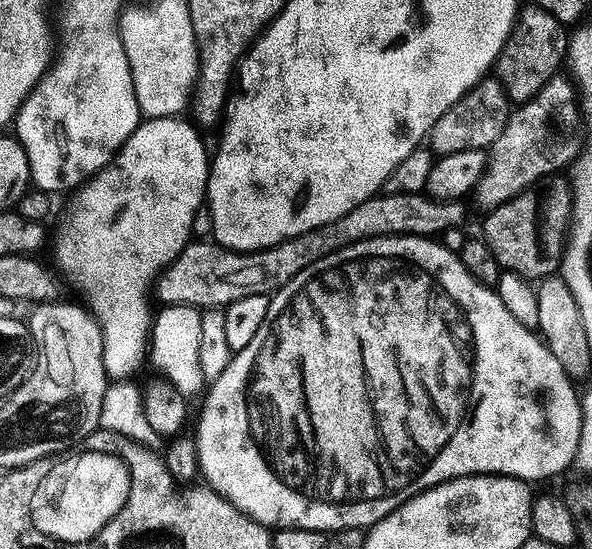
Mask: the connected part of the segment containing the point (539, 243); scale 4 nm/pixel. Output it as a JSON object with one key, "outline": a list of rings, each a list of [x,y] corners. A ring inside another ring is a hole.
{"outline":[[[528,190],[514,196],[509,202],[490,209],[483,220],[481,238],[489,246],[493,258],[504,272],[516,272],[518,276],[526,276],[535,282],[540,278],[554,273],[557,260],[547,256],[547,248],[555,244],[555,232],[563,233],[568,229],[571,217],[571,193],[563,190],[559,196],[559,208],[551,208],[543,216],[543,236],[539,233],[539,216],[535,213],[534,191]]]}

